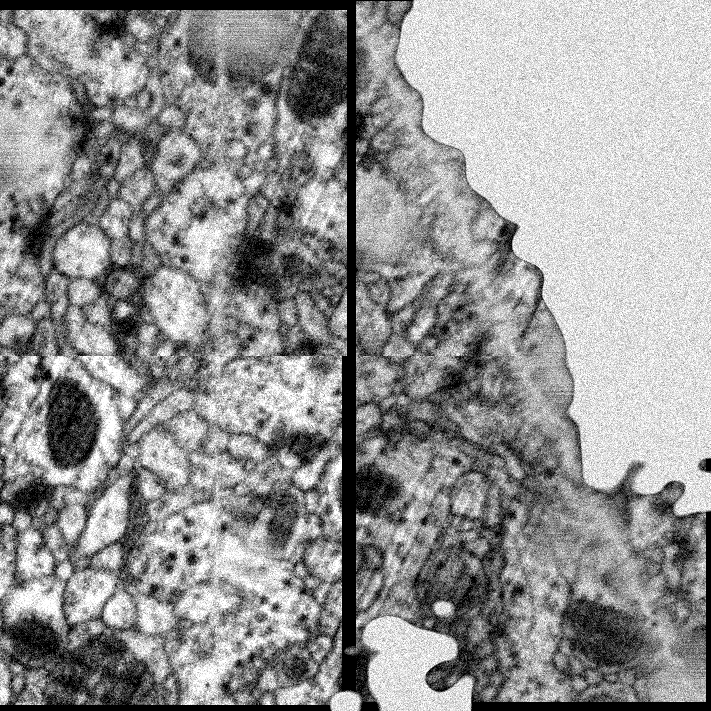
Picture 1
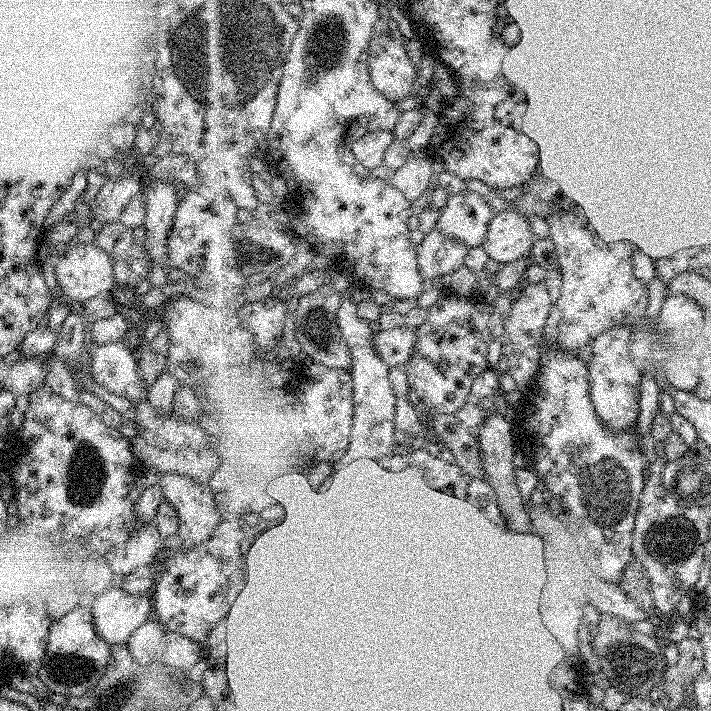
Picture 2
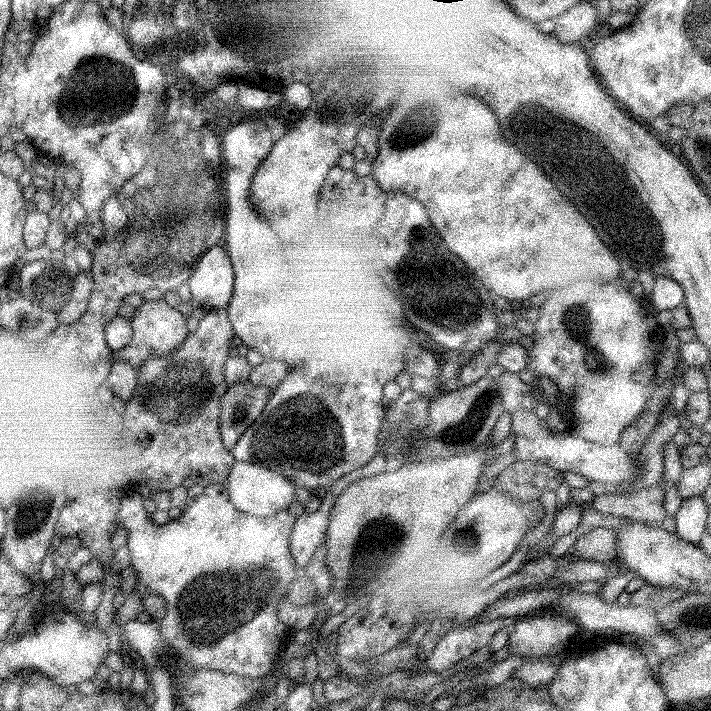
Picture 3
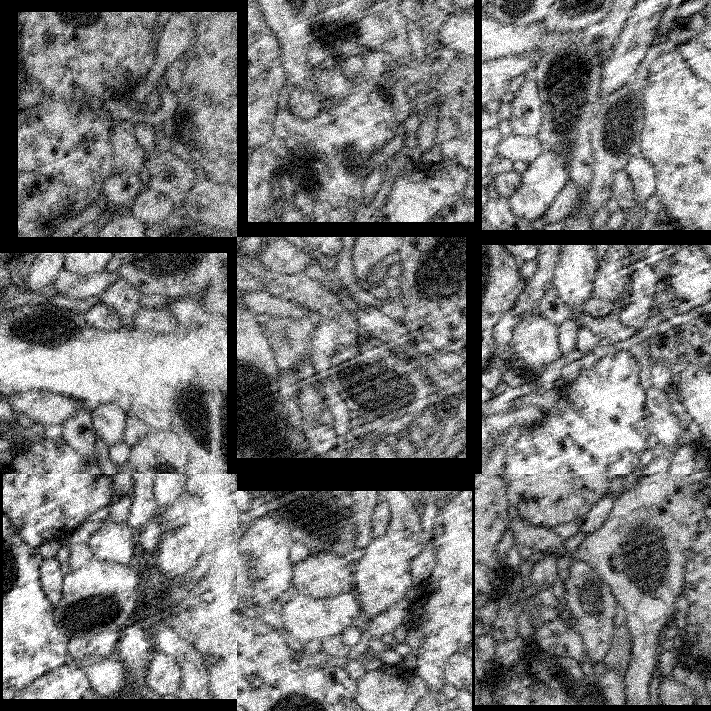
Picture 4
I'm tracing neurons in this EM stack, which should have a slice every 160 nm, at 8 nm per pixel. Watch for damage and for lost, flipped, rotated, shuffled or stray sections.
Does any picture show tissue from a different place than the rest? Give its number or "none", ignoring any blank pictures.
3

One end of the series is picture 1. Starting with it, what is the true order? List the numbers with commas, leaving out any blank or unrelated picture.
1, 2, 4

